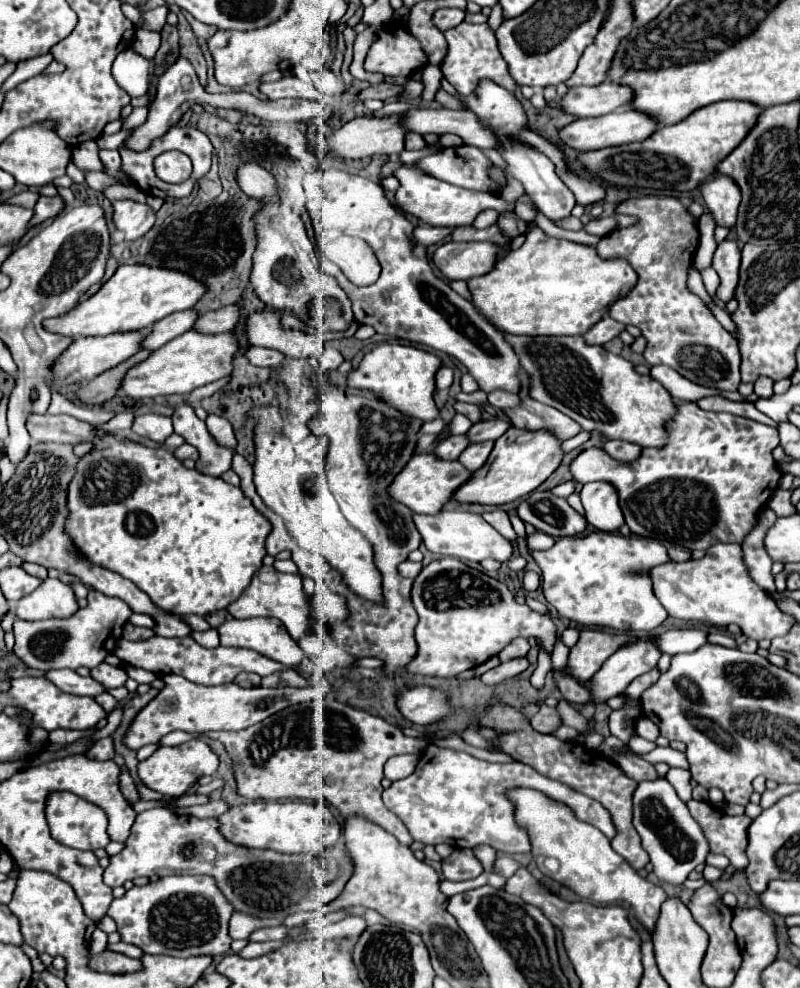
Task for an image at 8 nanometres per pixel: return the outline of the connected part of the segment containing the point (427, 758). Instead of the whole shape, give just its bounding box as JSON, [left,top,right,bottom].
[382,744,616,854]

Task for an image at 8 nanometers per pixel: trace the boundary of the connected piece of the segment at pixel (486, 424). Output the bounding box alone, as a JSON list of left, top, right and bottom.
[468,418,510,444]

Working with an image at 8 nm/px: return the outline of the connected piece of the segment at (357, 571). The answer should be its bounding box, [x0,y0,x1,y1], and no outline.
[250,408,384,604]

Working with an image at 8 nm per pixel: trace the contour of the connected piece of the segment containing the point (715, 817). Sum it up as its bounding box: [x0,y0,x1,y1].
[688,802,750,870]

